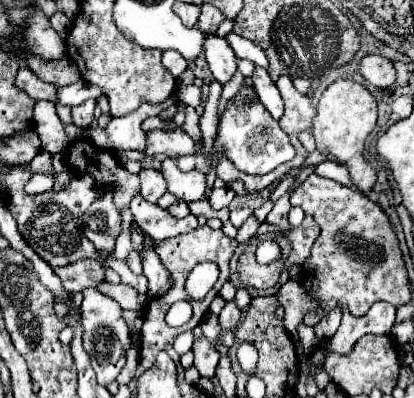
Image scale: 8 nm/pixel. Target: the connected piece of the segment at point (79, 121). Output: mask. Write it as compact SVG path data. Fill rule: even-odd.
M88 99L82 105L74 107L72 109L72 121L78 127L88 127L92 123L92 119L94 119L94 107L96 107L96 101L94 99Z

